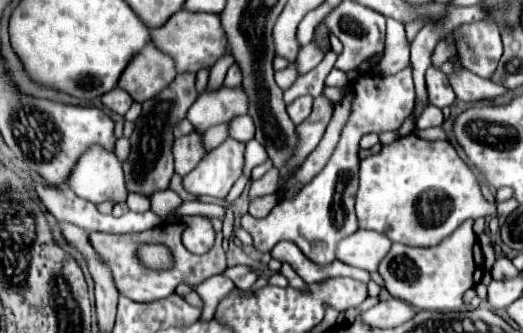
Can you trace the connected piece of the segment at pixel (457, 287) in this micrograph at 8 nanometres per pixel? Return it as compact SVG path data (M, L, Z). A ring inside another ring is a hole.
M466 220L454 234L444 238L438 246L416 248L404 244L392 244L386 258L380 262L380 276L386 282L388 292L418 310L456 312L462 310L462 294L474 288L484 274L484 258L478 238L472 230L472 220Z

